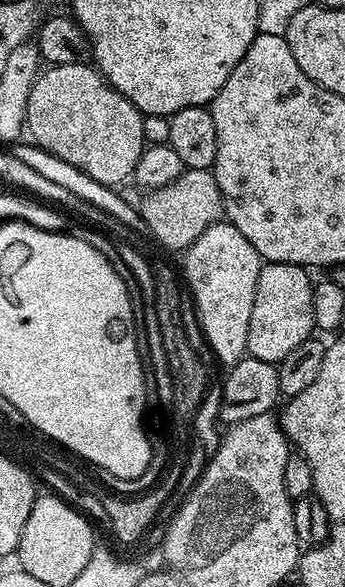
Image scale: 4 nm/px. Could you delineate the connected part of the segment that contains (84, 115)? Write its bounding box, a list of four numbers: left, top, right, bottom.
[25,61,146,187]

